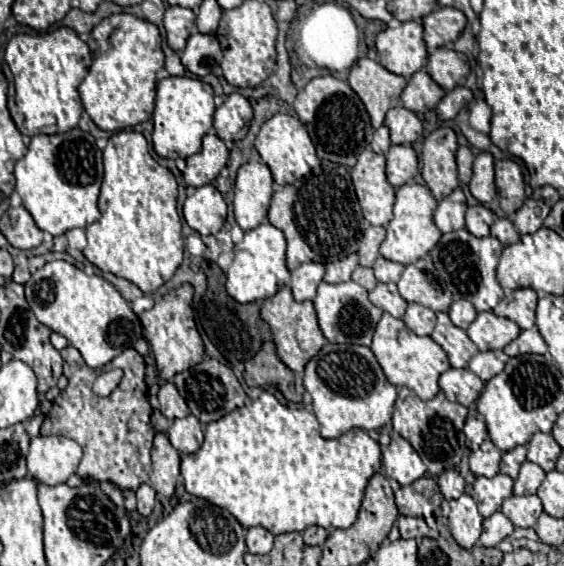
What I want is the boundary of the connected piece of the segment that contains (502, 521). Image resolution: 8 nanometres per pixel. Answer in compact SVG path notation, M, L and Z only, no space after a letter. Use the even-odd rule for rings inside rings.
M496 511L488 519L484 519L484 531L480 535L480 543L484 547L496 547L504 537L512 535L512 531L514 531L512 521L504 513Z

